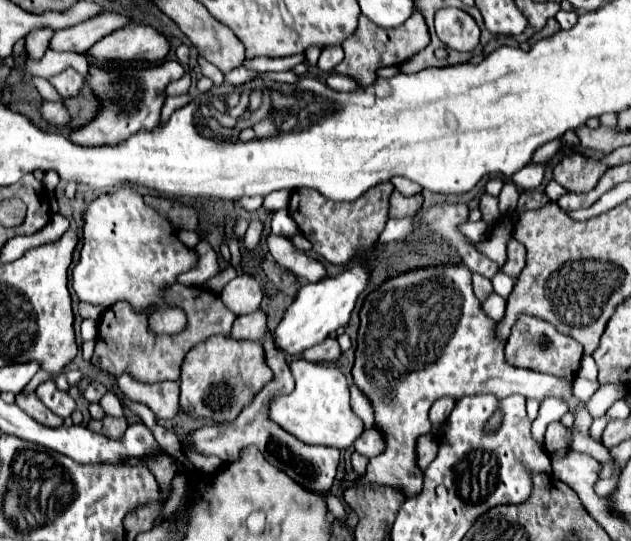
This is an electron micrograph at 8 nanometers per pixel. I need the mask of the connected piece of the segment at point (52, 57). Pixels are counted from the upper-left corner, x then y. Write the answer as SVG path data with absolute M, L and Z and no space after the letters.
M47 50L45 56L37 62L33 58L27 58L27 72L31 76L41 76L41 78L51 78L53 74L59 74L63 68L75 68L77 72L81 72L83 76L87 76L87 58L83 54L75 54L75 52L51 52Z

